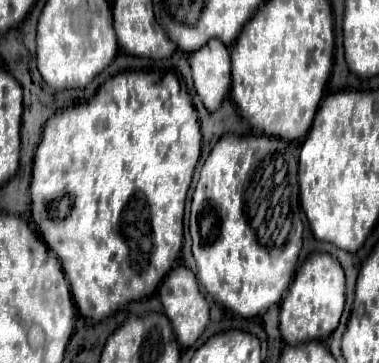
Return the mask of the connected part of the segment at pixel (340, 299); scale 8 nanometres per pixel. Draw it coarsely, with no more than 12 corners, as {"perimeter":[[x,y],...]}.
{"perimeter":[[330,254],[304,260],[280,306],[288,344],[326,340],[346,302]]}

